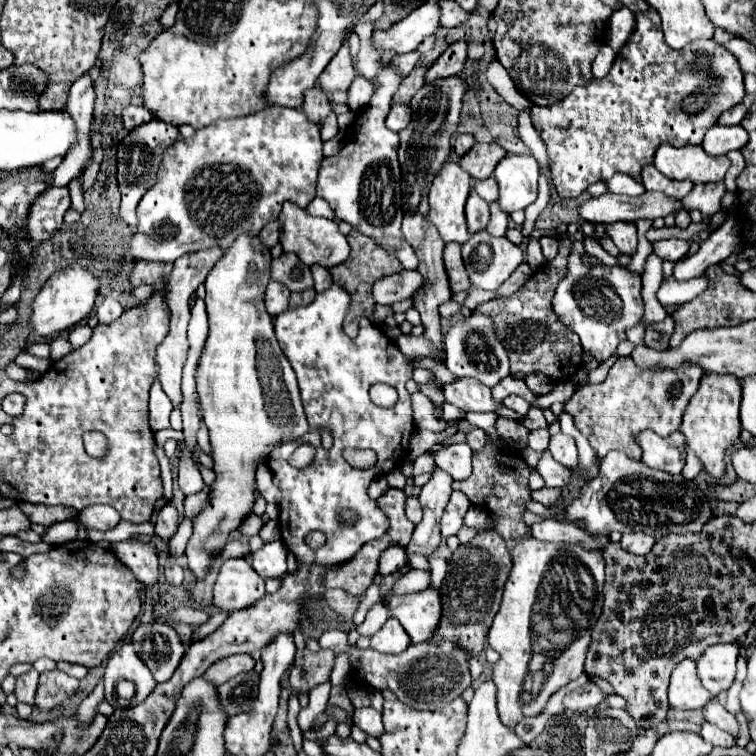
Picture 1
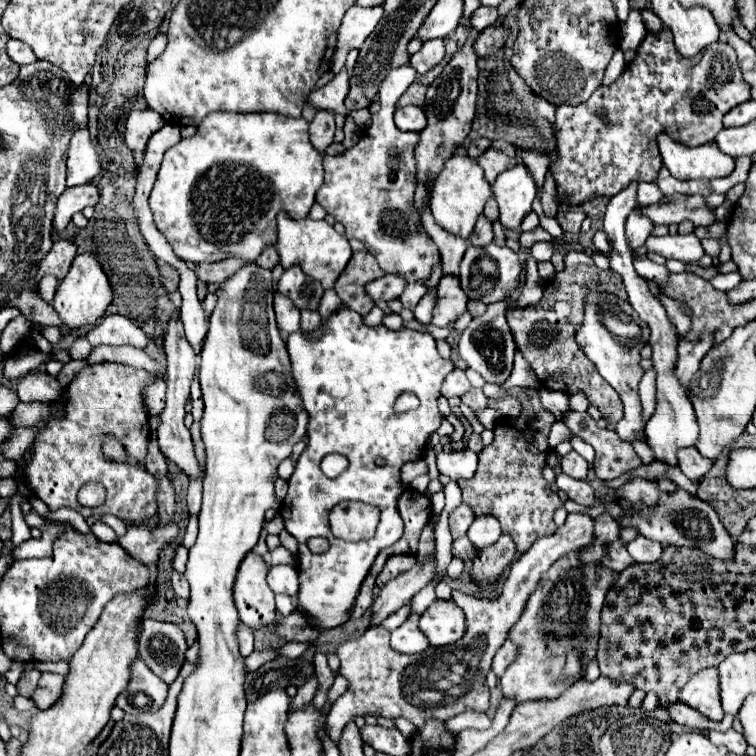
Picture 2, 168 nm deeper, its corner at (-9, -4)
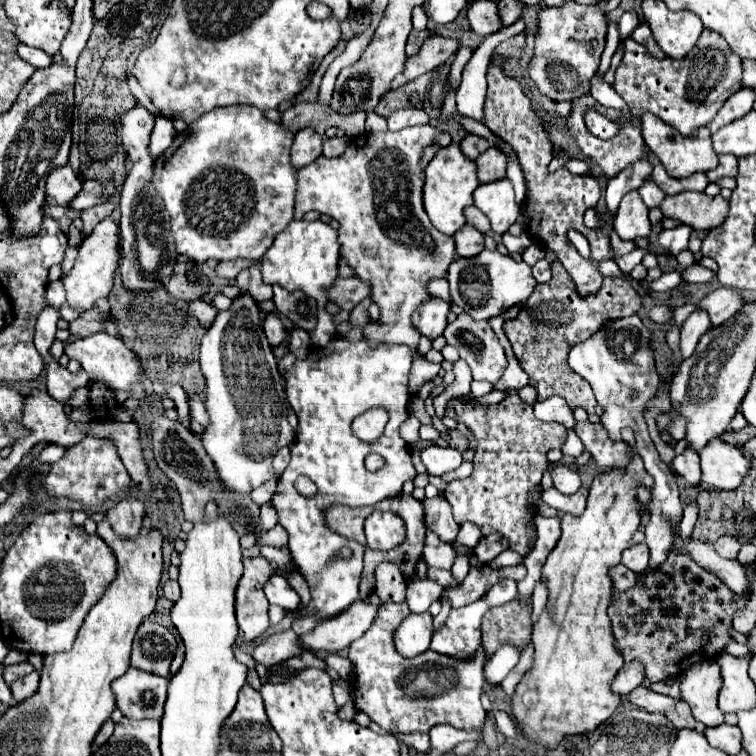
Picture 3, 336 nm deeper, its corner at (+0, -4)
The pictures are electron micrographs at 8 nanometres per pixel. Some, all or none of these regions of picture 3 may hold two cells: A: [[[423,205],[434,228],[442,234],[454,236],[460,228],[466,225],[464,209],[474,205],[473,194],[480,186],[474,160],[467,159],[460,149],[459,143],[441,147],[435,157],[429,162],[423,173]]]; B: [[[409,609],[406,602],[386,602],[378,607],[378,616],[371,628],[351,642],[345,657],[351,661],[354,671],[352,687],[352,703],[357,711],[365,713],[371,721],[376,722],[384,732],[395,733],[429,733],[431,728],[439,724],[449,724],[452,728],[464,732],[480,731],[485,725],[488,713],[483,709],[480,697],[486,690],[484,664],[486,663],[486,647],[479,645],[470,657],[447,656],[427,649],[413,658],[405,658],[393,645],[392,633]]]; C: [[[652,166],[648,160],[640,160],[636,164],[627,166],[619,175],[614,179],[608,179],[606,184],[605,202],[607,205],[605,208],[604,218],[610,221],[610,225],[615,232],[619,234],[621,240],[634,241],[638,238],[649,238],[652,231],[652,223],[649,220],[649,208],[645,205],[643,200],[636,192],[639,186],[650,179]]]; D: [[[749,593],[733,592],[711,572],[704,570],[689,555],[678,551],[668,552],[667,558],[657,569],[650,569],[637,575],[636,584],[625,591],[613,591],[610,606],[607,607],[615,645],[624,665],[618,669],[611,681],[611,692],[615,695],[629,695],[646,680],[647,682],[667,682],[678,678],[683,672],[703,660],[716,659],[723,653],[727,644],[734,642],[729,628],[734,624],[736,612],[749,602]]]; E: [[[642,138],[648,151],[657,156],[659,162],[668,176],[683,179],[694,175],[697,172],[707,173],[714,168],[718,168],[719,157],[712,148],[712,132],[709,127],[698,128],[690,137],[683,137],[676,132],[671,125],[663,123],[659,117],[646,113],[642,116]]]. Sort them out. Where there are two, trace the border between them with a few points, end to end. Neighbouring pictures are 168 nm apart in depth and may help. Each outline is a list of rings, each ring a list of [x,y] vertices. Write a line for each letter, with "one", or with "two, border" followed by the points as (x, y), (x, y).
A: one
B: one
C: two, border (635, 191), (629, 191), (620, 200), (613, 217), (609, 220)
D: two, border (624, 663), (636, 660), (643, 667), (642, 677), (644, 679)
E: one

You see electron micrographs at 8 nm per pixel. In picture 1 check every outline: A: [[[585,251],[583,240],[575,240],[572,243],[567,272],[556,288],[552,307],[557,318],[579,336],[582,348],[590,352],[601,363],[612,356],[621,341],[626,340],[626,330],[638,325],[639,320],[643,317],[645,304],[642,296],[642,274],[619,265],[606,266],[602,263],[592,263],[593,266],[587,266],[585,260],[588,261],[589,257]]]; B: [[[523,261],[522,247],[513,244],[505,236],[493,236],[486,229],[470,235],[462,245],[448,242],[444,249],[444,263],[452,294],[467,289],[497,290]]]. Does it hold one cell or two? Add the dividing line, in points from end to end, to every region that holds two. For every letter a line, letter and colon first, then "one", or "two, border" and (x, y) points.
A: one
B: two, border (462, 245), (461, 256), (463, 266), (471, 288)

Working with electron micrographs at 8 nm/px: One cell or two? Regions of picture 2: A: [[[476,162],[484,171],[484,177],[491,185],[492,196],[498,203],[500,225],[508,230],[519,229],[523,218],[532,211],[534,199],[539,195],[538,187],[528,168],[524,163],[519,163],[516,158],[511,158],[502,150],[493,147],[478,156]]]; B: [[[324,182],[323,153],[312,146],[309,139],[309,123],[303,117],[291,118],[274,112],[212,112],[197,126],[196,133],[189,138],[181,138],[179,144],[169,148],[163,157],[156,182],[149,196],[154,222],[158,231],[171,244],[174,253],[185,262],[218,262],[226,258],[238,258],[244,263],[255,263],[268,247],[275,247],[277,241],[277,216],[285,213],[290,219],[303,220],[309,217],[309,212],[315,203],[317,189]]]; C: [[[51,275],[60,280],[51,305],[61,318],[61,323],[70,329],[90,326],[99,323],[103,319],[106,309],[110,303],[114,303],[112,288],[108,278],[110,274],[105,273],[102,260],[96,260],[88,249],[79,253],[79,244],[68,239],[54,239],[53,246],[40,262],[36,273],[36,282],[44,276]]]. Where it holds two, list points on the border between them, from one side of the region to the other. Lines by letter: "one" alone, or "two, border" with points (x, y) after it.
A: two, border (517, 161), (512, 167), (504, 169), (491, 185)
B: one
C: two, border (79, 254), (72, 261), (69, 269), (60, 280)

